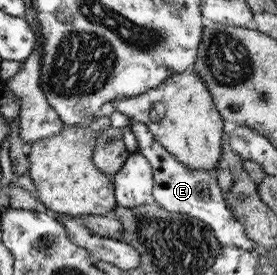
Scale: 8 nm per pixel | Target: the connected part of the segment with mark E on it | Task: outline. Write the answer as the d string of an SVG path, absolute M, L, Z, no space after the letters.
M135 122L133 134L137 140L140 153L151 164L154 175L152 187L152 200L161 204L170 212L187 214L191 217L200 219L211 226L215 237L222 245L236 245L243 251L255 253L255 243L247 234L244 225L232 214L223 200L223 193L217 177L211 175L207 170L192 170L184 163L181 163L171 152L168 152L151 134L147 125Z

